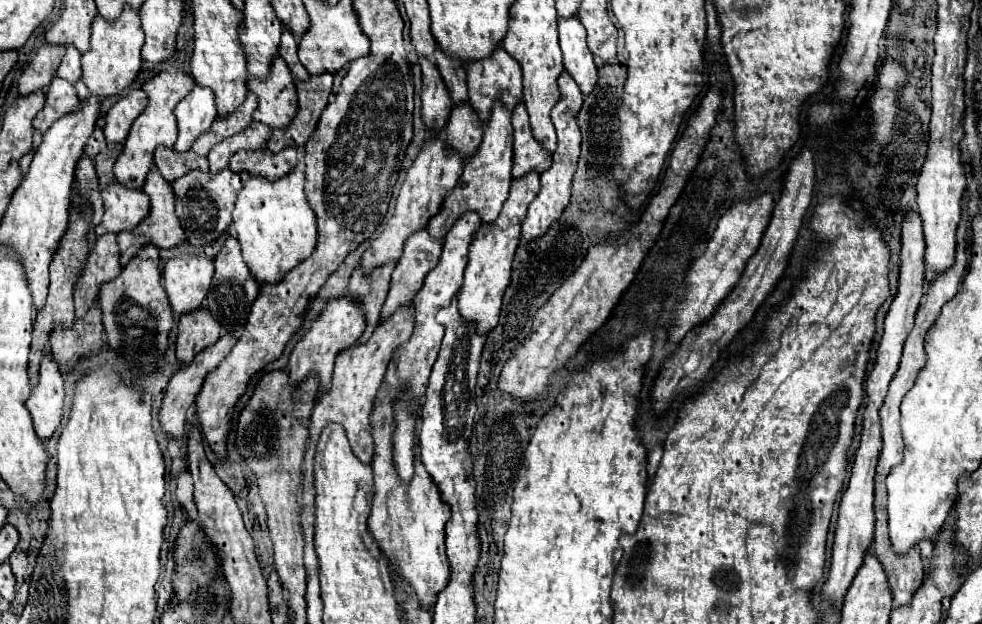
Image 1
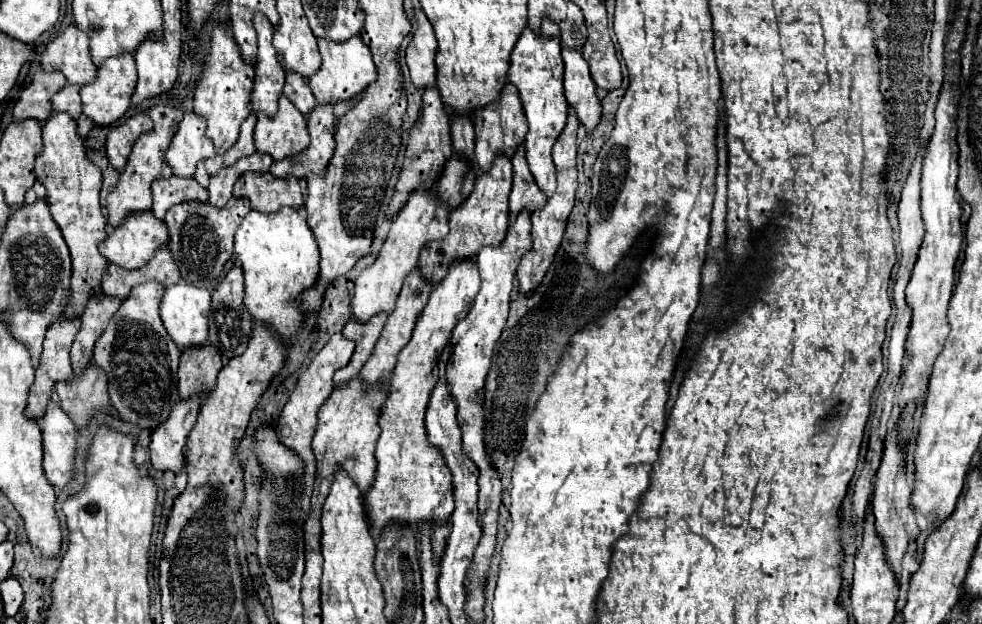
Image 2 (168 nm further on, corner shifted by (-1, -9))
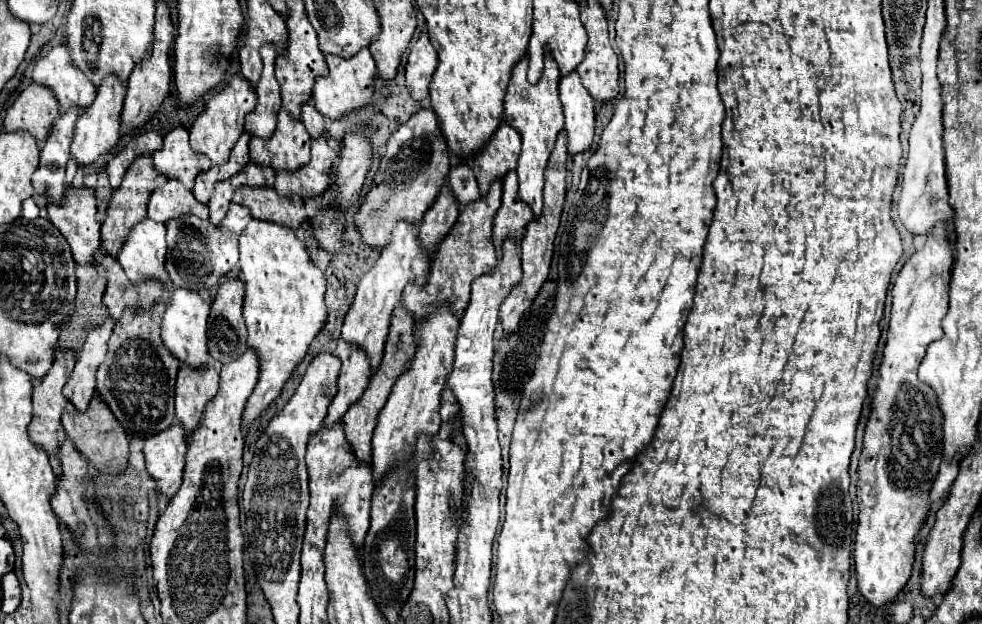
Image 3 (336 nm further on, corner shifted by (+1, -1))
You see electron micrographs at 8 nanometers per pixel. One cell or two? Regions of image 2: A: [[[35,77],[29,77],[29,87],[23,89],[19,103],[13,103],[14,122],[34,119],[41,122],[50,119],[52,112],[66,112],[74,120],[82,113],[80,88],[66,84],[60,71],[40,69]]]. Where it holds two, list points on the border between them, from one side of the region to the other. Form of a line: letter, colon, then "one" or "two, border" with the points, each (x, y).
A: two, border (66, 84), (52, 97), (52, 111)

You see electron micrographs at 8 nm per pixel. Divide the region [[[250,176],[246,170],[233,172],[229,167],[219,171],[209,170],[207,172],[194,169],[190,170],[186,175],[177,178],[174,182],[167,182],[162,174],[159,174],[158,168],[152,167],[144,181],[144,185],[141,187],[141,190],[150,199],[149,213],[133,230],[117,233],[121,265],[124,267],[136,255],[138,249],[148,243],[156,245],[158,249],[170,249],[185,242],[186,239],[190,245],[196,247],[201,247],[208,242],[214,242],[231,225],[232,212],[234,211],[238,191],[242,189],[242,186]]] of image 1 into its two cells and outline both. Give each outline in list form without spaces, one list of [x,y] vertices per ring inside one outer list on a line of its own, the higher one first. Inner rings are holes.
[[[152,167],[152,169],[150,169],[141,190],[144,191],[150,199],[149,213],[147,213],[146,217],[144,217],[133,230],[117,233],[120,262],[123,267],[136,255],[138,249],[144,246],[144,244],[152,243],[156,245],[158,249],[170,249],[186,240],[185,230],[183,230],[180,219],[175,212],[176,197],[172,183],[167,182],[162,174],[159,174],[158,168]]]
[[[229,167],[207,172],[194,169],[171,182],[176,197],[175,212],[190,245],[201,247],[214,242],[229,228],[238,191],[250,176],[246,170],[233,172]]]

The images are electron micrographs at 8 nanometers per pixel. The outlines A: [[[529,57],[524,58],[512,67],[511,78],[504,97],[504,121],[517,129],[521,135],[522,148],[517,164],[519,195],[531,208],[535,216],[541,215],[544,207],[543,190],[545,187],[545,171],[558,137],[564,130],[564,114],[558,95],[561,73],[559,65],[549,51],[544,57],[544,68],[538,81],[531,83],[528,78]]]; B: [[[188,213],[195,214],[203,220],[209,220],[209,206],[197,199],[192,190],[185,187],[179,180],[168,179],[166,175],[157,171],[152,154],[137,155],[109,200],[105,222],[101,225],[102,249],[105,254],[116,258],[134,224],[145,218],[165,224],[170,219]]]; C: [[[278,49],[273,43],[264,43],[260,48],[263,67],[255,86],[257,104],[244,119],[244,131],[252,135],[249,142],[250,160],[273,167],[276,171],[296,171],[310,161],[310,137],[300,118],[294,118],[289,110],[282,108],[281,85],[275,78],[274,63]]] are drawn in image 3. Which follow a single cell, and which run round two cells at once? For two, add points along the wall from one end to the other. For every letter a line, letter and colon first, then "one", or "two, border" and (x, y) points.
A: one
B: two, border (168, 180), (149, 196), (147, 201), (147, 217)
C: two, border (281, 107), (276, 114), (274, 131), (267, 138), (256, 135), (252, 136)

